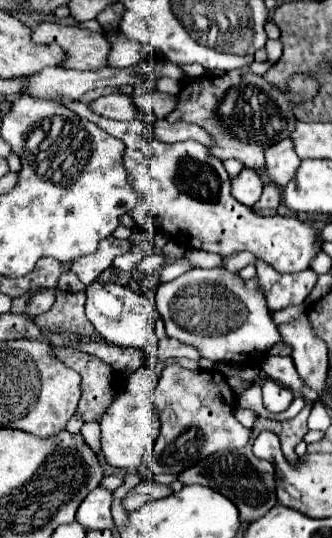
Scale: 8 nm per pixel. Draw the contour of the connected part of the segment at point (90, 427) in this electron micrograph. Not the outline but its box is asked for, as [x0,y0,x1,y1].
[81,422,101,456]

